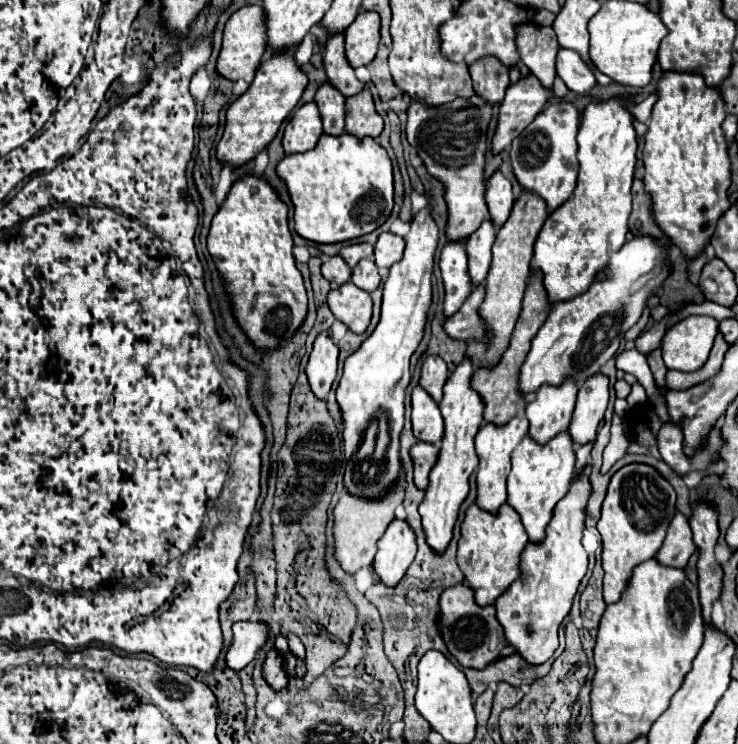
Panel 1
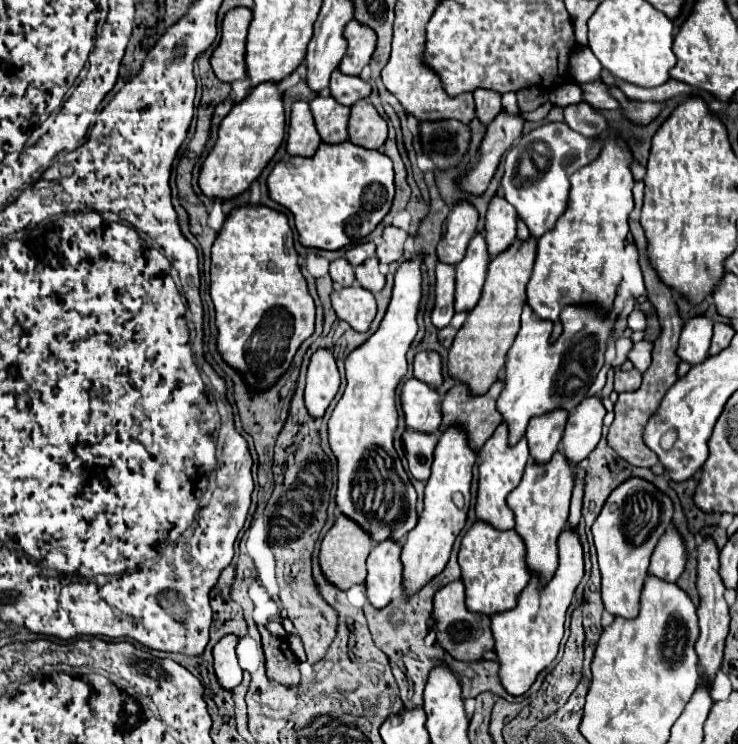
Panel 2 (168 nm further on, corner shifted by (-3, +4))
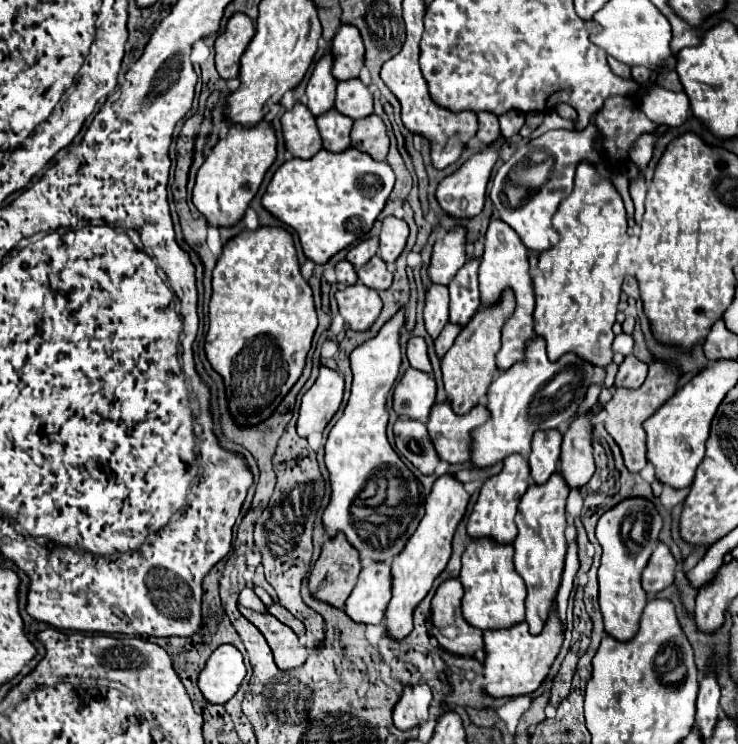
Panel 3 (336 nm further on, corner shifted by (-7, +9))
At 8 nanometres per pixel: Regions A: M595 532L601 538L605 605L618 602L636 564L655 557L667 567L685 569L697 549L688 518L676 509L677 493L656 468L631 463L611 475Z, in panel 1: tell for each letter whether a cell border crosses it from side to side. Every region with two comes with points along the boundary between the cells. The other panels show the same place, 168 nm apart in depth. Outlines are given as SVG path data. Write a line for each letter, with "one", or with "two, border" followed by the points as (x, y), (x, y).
A: two, border (676, 510), (667, 525), (665, 537), (655, 556)

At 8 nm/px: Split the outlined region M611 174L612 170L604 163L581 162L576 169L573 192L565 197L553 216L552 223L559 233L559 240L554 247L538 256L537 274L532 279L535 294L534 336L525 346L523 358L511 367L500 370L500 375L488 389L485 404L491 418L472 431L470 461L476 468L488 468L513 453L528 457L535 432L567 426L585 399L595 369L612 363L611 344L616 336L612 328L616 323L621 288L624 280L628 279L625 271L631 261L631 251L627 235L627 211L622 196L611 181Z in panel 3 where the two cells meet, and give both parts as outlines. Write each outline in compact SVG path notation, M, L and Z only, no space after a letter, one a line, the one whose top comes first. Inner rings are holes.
M581 162L576 169L574 189L553 216L559 233L558 243L539 256L537 274L532 279L535 294L534 334L546 340L550 361L565 353L575 353L599 368L612 363L612 328L618 312L627 265L629 235L624 201L611 181L612 170L606 164Z
M534 334L525 346L523 358L511 367L500 370L500 375L488 389L485 404L491 418L472 431L472 465L488 468L513 453L528 457L536 431L563 429L574 419L597 367L572 352L550 361L546 340L541 335Z

